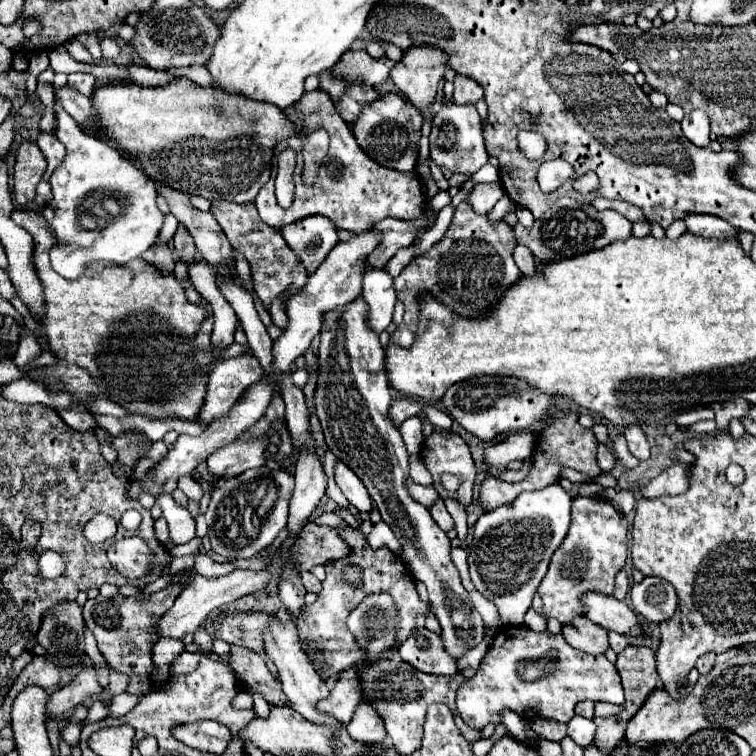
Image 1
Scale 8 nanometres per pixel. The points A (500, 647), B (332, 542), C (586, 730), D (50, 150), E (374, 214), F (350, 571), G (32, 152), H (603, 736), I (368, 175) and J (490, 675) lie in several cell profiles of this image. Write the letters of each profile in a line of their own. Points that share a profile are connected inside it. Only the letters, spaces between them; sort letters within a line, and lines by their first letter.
A J
B
C
D
E I
F
G
H

